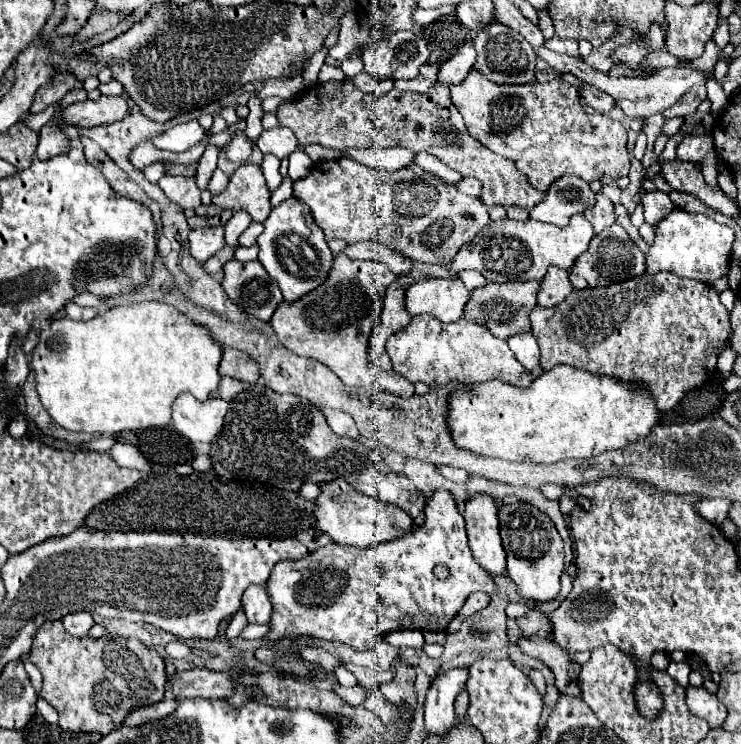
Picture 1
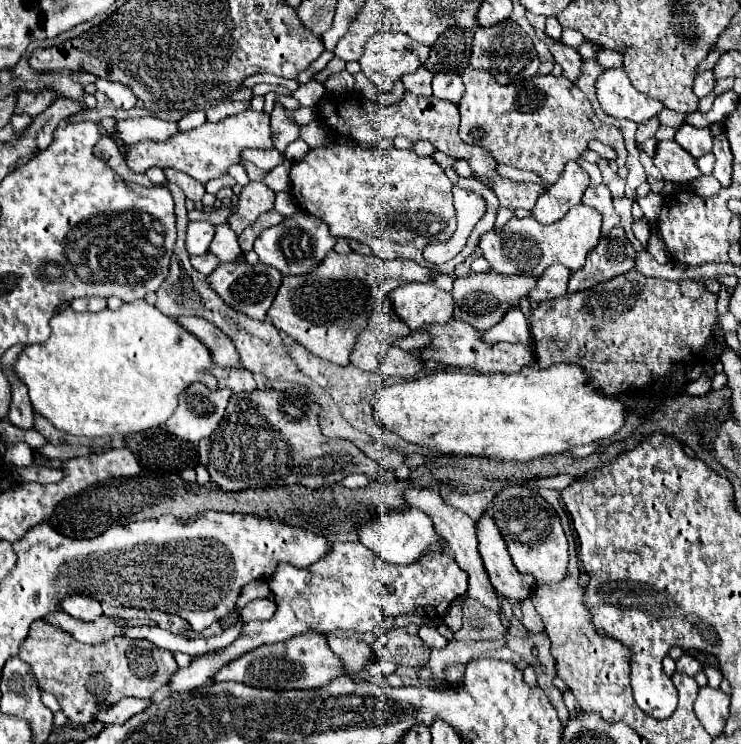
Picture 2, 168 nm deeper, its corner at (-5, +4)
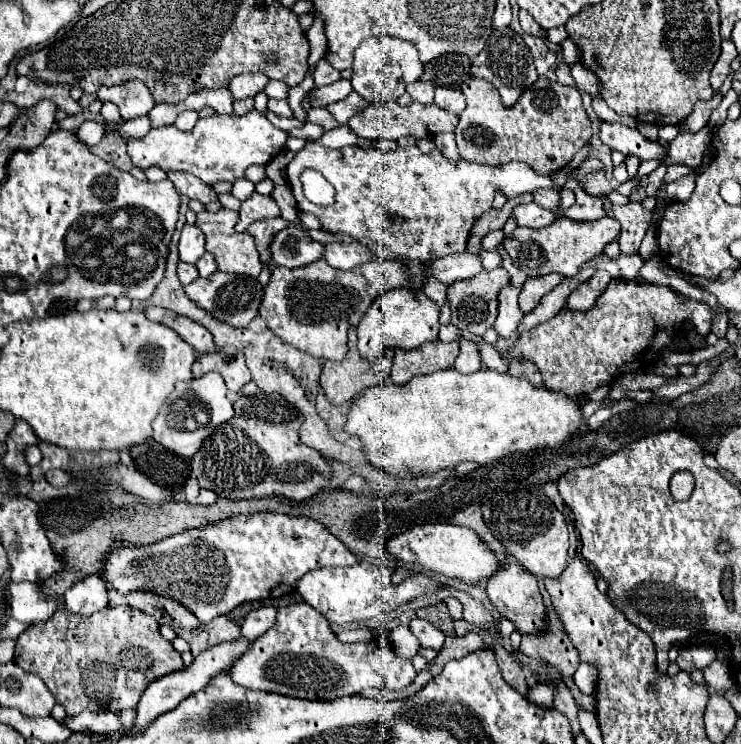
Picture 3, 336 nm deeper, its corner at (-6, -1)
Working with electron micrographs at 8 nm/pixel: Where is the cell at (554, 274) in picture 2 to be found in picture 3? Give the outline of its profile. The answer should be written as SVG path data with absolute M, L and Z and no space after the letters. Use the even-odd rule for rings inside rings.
M548 273L548 275L542 275L542 277L526 279L524 285L522 285L522 293L520 293L522 313L532 313L532 307L536 307L546 293L550 293L556 285L560 285L562 279L564 277L558 275L558 273Z

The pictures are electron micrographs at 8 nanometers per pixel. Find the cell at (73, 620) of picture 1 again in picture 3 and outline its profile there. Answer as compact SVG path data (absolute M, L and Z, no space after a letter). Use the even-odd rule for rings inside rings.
M98 573L88 575L64 593L64 601L66 609L70 609L72 613L92 615L108 607L108 587Z

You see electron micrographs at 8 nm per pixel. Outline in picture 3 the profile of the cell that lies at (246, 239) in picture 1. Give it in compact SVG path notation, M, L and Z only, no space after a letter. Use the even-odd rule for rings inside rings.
M276 217L276 219L268 219L268 221L256 221L248 227L248 233L254 237L256 241L256 249L260 253L260 261L262 263L268 263L270 261L270 253L268 253L268 243L272 243L272 237L286 229L288 227L288 221L284 221L282 217Z

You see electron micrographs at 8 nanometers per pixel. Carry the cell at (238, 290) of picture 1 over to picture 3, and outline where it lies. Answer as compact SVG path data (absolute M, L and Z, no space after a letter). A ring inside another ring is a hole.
M216 271L212 273L212 277L206 277L206 279L198 277L190 285L186 285L184 291L188 299L192 299L200 309L208 311L212 317L232 327L248 327L248 323L258 315L258 307L260 307L262 293L264 293L258 279L248 277L248 275L222 273L222 271Z

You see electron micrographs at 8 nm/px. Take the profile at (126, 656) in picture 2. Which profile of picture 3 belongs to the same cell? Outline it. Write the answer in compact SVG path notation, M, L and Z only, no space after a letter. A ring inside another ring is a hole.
M106 607L98 613L92 613L90 617L78 617L76 613L68 609L58 609L48 621L30 625L18 639L16 639L16 651L14 661L24 667L28 673L38 675L52 695L56 697L56 703L64 705L68 715L76 715L80 711L122 711L126 707L136 707L142 691L156 681L158 677L164 677L172 671L180 671L184 667L180 653L172 647L170 641L166 641L160 635L160 623L132 607Z

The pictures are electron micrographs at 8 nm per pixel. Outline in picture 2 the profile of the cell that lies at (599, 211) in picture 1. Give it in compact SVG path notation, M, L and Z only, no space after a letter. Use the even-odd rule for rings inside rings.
M599 184L599 186L589 186L583 194L583 204L595 208L597 212L601 212L603 216L603 225L601 234L607 236L609 230L613 226L619 224L619 214L615 212L613 208L613 196L611 196L611 190L605 186L605 184Z

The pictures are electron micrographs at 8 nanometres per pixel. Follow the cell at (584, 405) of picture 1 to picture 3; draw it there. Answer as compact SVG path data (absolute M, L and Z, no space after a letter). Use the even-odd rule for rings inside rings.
M482 367L470 375L446 369L412 377L404 385L366 387L354 399L344 431L362 441L362 453L370 465L394 479L404 479L452 469L462 461L486 465L514 451L560 447L580 425L582 413L576 399Z

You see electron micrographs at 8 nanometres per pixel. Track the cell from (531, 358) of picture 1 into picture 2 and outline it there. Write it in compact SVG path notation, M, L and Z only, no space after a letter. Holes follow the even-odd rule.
M519 308L507 312L507 316L495 324L495 328L483 332L485 342L511 342L511 344L525 344L527 348L533 346L533 336L529 332L529 324L525 314Z

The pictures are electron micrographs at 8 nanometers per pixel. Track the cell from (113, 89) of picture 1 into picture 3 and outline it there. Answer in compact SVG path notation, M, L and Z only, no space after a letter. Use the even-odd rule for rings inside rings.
M126 81L124 85L100 87L96 93L96 99L102 103L112 101L120 111L122 121L144 117L154 107L152 93L144 85L144 81Z

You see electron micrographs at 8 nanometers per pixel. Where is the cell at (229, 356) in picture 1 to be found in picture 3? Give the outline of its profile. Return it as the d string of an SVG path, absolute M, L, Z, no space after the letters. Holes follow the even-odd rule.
M144 307L144 315L150 319L150 321L156 321L156 323L164 323L166 327L174 329L188 345L194 347L196 353L208 353L208 351L214 351L214 341L212 341L212 335L198 323L194 323L192 319L188 317L182 317L182 315L176 315L168 309L162 309L162 307Z

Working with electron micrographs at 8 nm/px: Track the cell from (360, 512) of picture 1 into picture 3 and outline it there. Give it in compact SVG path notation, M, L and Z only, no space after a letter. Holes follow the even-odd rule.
M426 523L426 525L418 525L418 527L412 527L410 531L406 533L400 533L396 537L392 537L388 541L388 549L390 553L400 559L400 561L406 561L406 563L420 563L424 565L426 569L434 571L434 573L442 573L450 579L458 579L462 583L468 583L468 585L478 585L480 581L488 581L502 565L502 561L496 557L496 553L476 535L476 531L468 529L468 527L458 527L458 525L450 525L450 523Z

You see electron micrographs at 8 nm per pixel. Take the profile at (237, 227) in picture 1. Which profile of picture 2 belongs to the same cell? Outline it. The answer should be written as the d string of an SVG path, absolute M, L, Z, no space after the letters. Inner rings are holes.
M227 222L217 226L215 238L213 238L209 250L211 250L221 262L233 262L233 260L237 260L237 258L243 254L241 248L239 248L239 242L237 242L237 234L231 232L231 226L229 226Z

